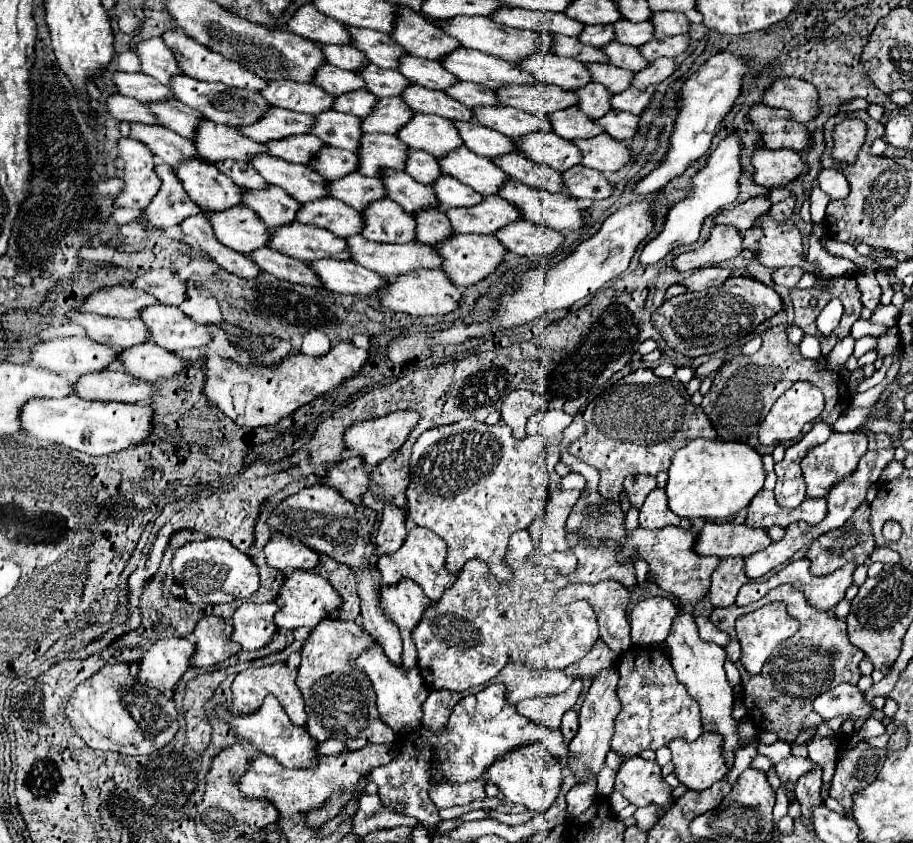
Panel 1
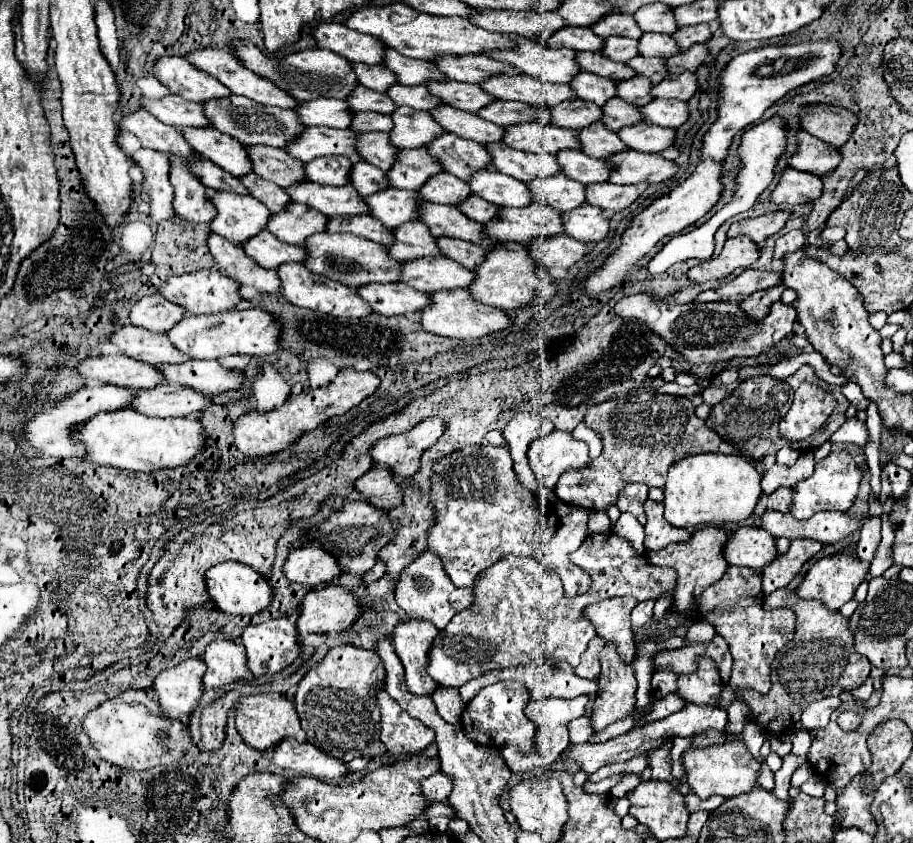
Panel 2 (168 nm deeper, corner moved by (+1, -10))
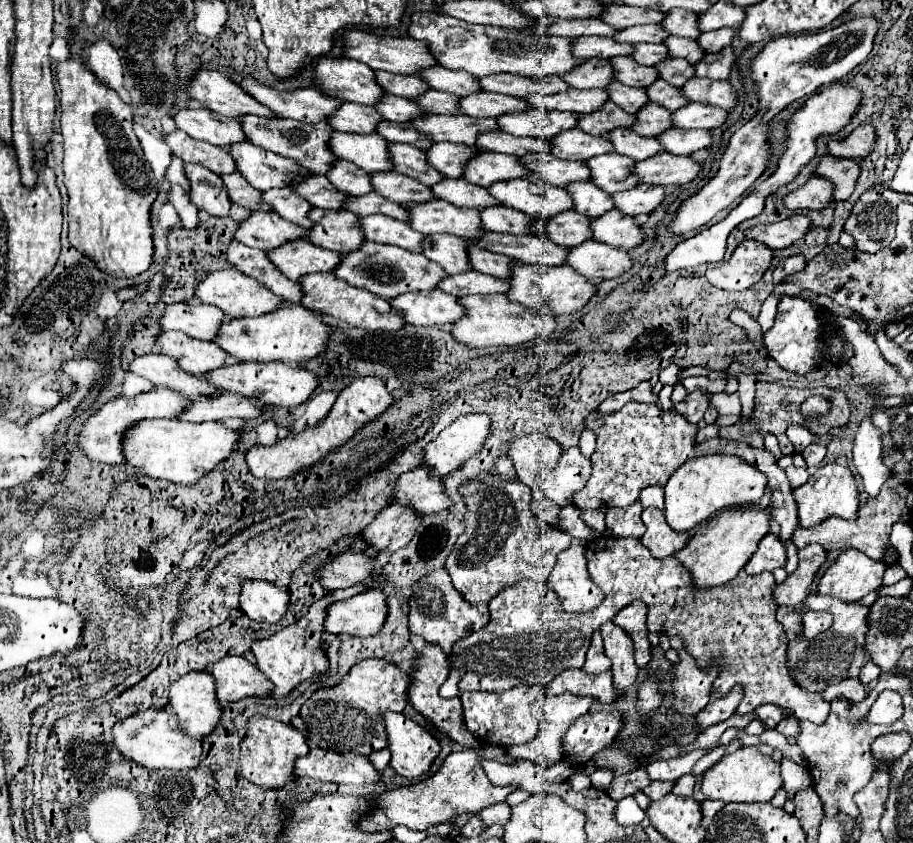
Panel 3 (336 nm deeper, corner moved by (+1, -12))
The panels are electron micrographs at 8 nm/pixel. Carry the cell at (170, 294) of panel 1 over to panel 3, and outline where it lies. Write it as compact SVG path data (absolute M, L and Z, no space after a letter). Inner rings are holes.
M224 269L224 271L212 271L212 273L208 273L206 279L196 285L194 297L200 303L216 305L230 319L234 319L234 317L256 317L256 315L270 313L282 301L272 291L264 289L264 285L260 285L254 277L248 277L248 275L244 275L244 273L236 271L236 269Z

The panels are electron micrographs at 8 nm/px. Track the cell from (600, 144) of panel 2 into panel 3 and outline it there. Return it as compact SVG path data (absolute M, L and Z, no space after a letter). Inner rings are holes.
M624 127L608 131L606 137L610 139L616 153L628 155L634 161L642 161L642 159L652 157L658 151L662 151L660 143L654 137L640 137L640 135L632 133L630 129L624 129Z

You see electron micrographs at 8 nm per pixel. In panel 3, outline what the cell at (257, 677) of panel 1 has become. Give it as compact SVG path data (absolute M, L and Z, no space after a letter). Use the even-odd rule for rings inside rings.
M252 715L246 725L246 737L242 739L242 775L260 787L282 787L294 777L294 759L306 753L306 737L294 725L286 725L266 715Z

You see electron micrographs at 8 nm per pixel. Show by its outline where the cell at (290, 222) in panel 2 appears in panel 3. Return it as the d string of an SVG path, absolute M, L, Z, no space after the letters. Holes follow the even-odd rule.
M314 207L310 209L308 217L314 225L306 229L304 241L312 245L320 245L324 249L344 255L350 253L352 249L358 249L358 245L364 241L364 237L356 233L358 217L352 217L352 213L344 213L344 209L328 211Z

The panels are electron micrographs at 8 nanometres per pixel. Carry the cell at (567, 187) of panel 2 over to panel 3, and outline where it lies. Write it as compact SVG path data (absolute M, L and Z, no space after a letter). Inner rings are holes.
M576 181L576 183L568 183L564 187L568 191L568 195L574 201L574 211L586 215L586 217L598 217L600 213L606 213L608 209L612 209L612 199L608 193L600 191L596 185L592 185L590 181Z

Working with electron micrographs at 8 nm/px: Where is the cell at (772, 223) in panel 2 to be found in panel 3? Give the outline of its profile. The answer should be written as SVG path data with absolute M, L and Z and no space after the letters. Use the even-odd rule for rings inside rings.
M792 215L784 221L778 223L768 223L768 225L756 225L746 231L746 239L760 241L768 245L770 249L784 249L796 239L800 239L808 229L812 221L806 215Z

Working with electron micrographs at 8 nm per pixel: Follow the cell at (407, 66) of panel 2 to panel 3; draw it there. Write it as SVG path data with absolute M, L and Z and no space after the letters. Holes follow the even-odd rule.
M434 65L434 67L428 67L428 69L420 69L420 79L426 81L430 89L448 91L448 93L454 93L458 97L464 97L466 93L472 93L472 91L480 89L476 85L478 77L472 77L470 73L456 73L456 71L444 69L440 65Z

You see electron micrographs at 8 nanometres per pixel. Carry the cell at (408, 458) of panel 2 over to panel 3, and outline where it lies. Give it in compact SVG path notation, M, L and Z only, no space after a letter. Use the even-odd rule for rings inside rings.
M462 415L462 417L458 417L444 431L440 431L440 435L434 441L430 441L424 447L422 465L428 467L434 477L442 477L446 473L450 473L452 469L460 467L470 455L474 455L476 451L482 449L484 437L488 435L488 423L490 423L488 415Z

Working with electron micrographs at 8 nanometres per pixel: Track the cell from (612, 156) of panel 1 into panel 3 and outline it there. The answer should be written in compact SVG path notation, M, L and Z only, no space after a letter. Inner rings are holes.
M656 153L644 161L634 163L634 175L640 183L650 185L684 185L696 179L700 165L690 157L680 157L672 153Z

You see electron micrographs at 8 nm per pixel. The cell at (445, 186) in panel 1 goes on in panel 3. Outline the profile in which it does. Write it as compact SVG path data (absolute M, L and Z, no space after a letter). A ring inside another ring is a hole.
M504 205L480 209L480 219L486 231L514 233L514 235L522 235L522 233L528 235L528 221L532 221L528 215Z

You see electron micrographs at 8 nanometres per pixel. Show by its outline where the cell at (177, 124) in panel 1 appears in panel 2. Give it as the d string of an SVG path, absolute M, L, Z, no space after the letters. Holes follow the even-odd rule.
M184 127L182 133L194 151L200 151L200 155L214 161L234 177L252 173L252 161L248 159L248 151L238 139L214 127Z

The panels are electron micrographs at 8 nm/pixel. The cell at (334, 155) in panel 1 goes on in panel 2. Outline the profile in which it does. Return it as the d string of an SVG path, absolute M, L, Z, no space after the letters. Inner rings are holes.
M358 163L352 167L350 183L356 187L356 191L364 195L374 195L376 191L384 191L388 187L388 179L384 179L384 171L370 163Z

